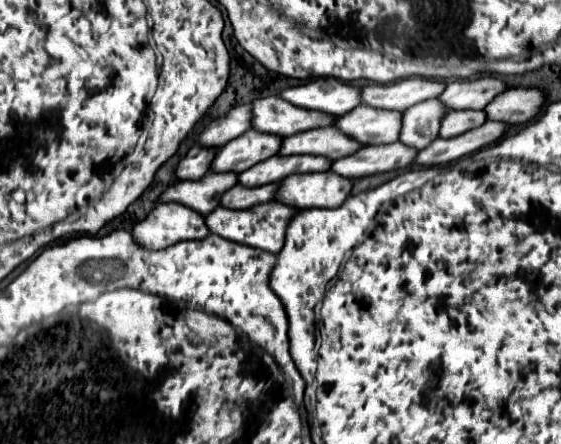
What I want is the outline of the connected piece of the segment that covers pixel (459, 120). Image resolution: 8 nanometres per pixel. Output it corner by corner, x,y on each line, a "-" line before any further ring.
449,110
439,128
441,138
455,138
475,126
481,126
487,120
483,110

